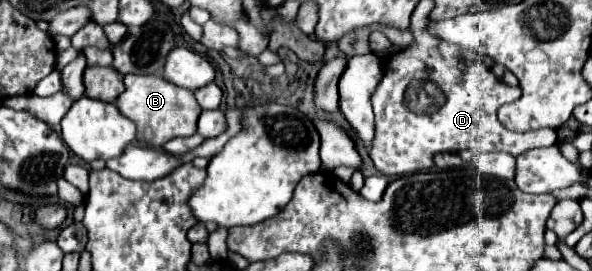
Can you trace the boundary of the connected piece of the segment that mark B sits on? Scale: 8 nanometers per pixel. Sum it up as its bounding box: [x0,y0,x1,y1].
[117,75,201,149]

